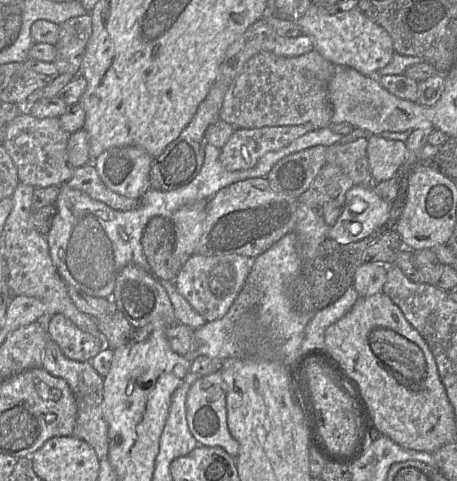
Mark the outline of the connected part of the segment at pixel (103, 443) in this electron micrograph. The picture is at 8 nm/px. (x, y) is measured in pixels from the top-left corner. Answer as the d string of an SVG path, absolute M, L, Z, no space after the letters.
M50 337L46 342L42 367L52 376L64 379L74 394L77 403L77 417L73 436L89 444L99 460L107 459L109 437L108 426L103 416L103 377L97 373L90 362L78 362L67 358Z

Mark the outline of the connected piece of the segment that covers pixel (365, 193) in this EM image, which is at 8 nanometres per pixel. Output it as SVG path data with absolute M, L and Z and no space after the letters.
M353 185L345 195L345 203L327 237L349 244L368 237L389 218L391 204L378 196L373 188Z

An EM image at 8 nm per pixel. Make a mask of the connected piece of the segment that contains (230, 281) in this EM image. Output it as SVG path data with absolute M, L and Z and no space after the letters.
M194 253L183 265L175 285L207 322L222 319L236 300L251 269L251 259L237 254L204 256Z

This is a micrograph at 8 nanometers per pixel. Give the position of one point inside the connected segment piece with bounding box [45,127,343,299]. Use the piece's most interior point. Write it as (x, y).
(89, 242)

